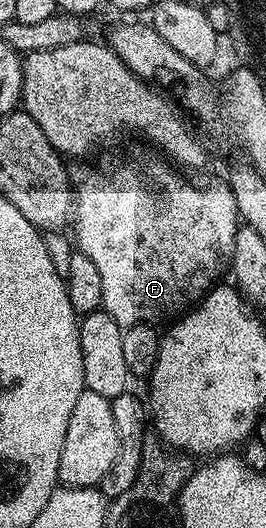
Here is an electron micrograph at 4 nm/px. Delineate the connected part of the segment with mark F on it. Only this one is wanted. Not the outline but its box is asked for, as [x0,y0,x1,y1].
[70,152,241,327]

